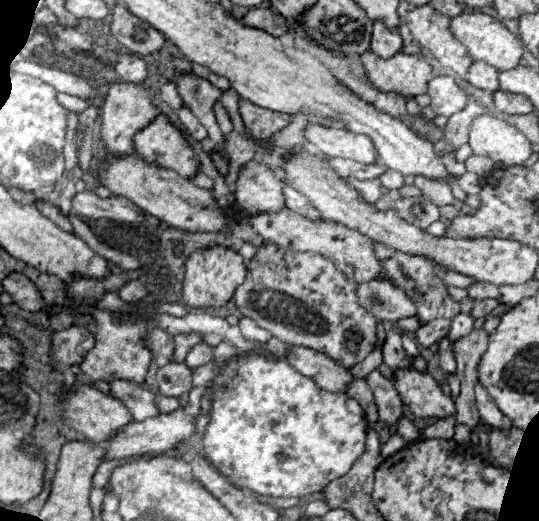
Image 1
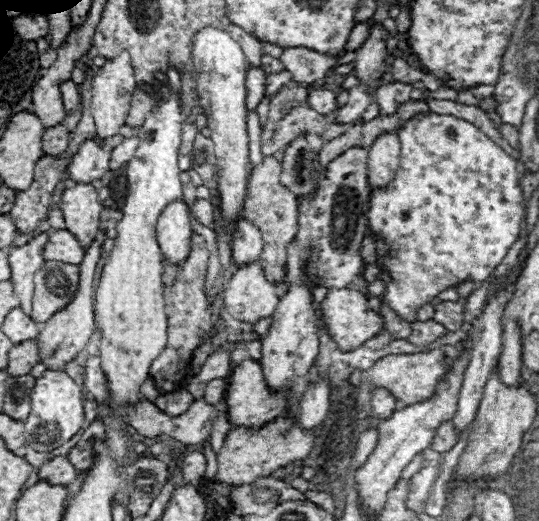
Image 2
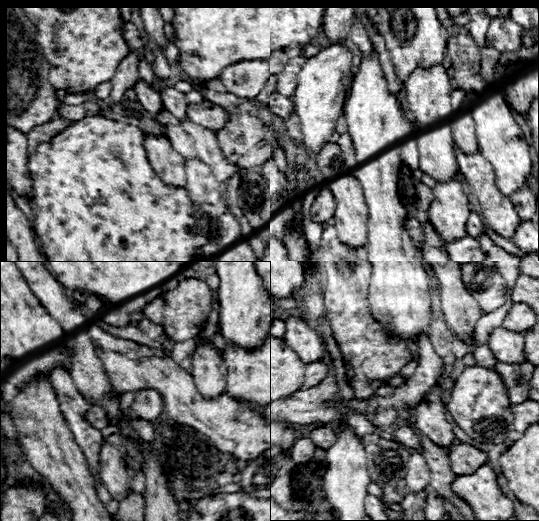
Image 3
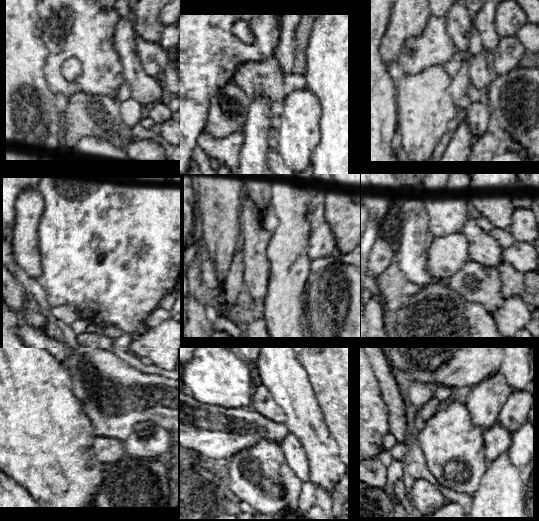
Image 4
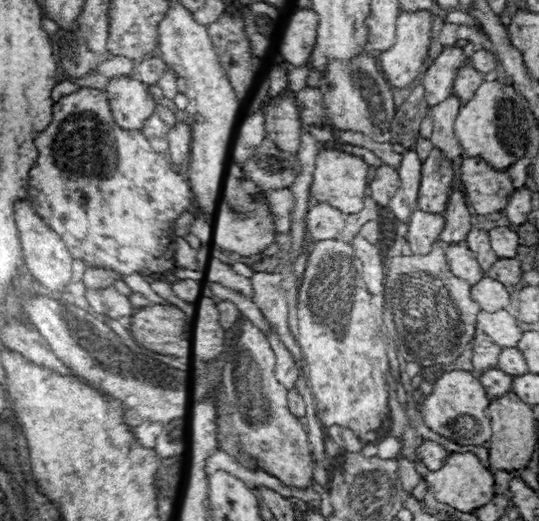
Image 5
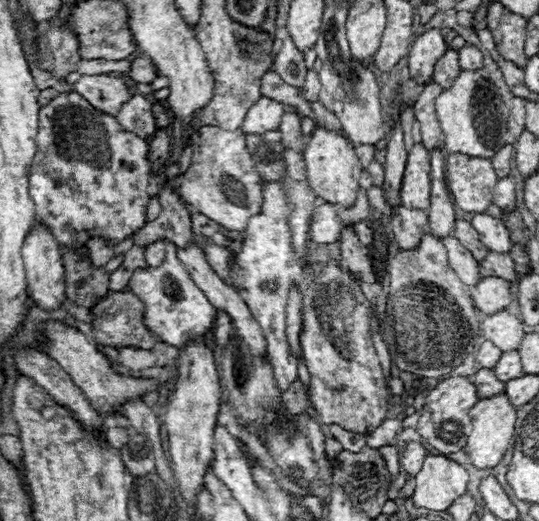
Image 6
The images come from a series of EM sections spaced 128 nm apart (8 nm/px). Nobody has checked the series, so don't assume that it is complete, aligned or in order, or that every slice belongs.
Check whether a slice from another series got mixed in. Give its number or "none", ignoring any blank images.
none

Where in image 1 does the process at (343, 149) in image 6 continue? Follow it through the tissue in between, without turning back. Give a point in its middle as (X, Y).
(334, 140)

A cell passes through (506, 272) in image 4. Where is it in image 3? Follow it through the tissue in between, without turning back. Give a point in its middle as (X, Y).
(528, 290)

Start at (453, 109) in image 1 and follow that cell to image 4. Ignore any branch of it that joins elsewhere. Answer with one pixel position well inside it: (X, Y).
(456, 156)

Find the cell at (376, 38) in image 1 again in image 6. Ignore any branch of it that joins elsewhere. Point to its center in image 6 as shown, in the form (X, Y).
(408, 226)

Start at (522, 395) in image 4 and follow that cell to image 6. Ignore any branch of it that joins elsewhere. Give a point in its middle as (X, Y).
(508, 367)

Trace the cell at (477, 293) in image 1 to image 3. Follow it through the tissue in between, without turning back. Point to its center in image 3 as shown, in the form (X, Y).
(293, 127)

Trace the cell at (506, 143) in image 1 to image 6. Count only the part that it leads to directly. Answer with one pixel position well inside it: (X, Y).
(396, 41)

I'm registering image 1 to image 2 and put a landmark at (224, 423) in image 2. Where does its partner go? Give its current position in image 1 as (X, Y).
(160, 131)

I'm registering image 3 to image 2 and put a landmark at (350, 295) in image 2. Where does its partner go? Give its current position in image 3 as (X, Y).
(191, 286)

